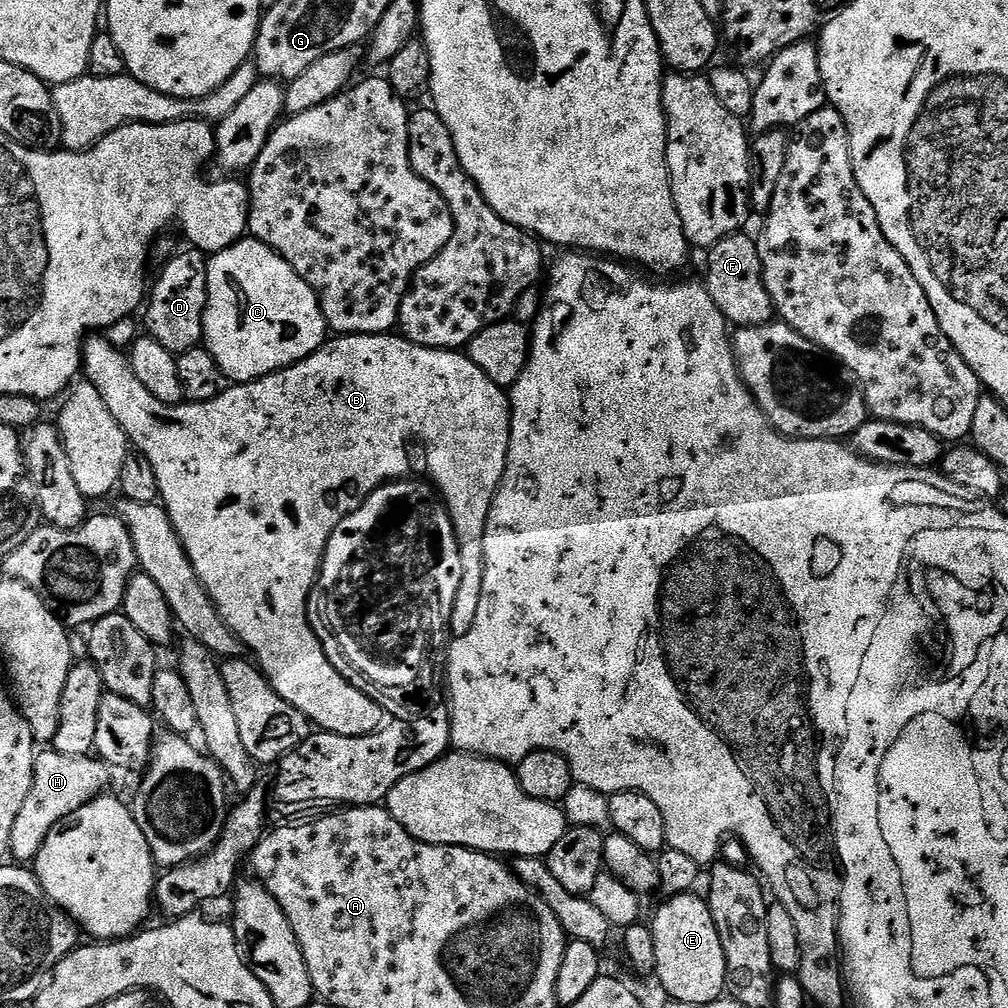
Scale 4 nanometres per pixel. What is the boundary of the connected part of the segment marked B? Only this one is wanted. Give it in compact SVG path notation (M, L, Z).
M92 334L85 339L82 349L86 357L86 376L90 379L91 387L96 388L102 394L110 414L122 426L122 430L128 435L128 443L137 452L141 452L146 458L150 458L150 466L154 466L154 474L158 474L158 490L160 500L168 512L170 522L182 542L182 546L188 551L190 562L198 574L198 578L208 591L208 596L220 612L220 617L232 630L232 635L237 641L240 640L253 652L255 663L268 681L272 683L273 690L282 697L290 706L294 706L317 729L343 736L369 736L372 732L379 732L386 720L384 709L362 694L326 658L318 638L308 621L308 595L312 592L312 585L316 577L320 575L320 566L324 562L324 551L338 526L374 490L378 490L383 484L391 484L394 480L405 479L412 468L412 452L408 447L412 443L421 444L424 447L424 468L428 471L427 479L431 481L437 492L440 493L445 508L448 509L448 517L452 519L454 534L458 542L458 554L462 558L462 582L458 586L458 598L454 598L454 610L452 611L452 623L450 632L453 637L466 634L474 626L474 618L478 618L478 604L482 602L482 574L484 573L484 535L486 534L486 522L490 514L490 506L496 497L496 491L504 477L504 471L508 465L508 447L510 446L510 430L512 429L512 405L507 391L494 383L474 362L460 350L445 350L443 348L423 348L412 344L400 334L381 334L379 336L345 336L337 335L329 339L314 354L310 354L305 360L292 364L280 372L271 372L260 380L251 380L248 384L233 383L225 392L218 394L218 398L210 398L206 402L193 400L183 404L167 404L158 402L132 369L132 361L123 351L112 347L111 342L103 335Z

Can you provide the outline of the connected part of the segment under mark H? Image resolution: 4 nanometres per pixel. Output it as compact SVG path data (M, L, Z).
M55 750L41 751L34 762L30 794L26 794L26 802L22 802L18 818L14 818L14 830L10 830L8 851L11 859L16 859L13 860L16 862L35 861L38 850L42 850L42 842L46 842L54 825L109 791L111 774L109 765L91 755L67 756Z

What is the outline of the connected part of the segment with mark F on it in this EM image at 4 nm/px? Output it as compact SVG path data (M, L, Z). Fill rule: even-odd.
M744 235L727 236L725 240L719 240L713 248L707 249L708 273L702 276L702 280L710 298L714 298L714 306L722 310L729 325L750 328L769 323L773 319L774 309L764 285L764 271L757 241Z

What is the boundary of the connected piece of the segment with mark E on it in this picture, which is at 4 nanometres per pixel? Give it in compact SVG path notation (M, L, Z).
M685 894L670 896L664 905L656 912L656 917L650 920L654 934L654 958L658 961L655 979L660 979L664 992L673 996L680 1004L700 1004L707 1006L710 1002L721 999L726 989L726 954L722 954L722 938L718 938L718 926L714 926L714 918L708 909L707 899L703 895Z

